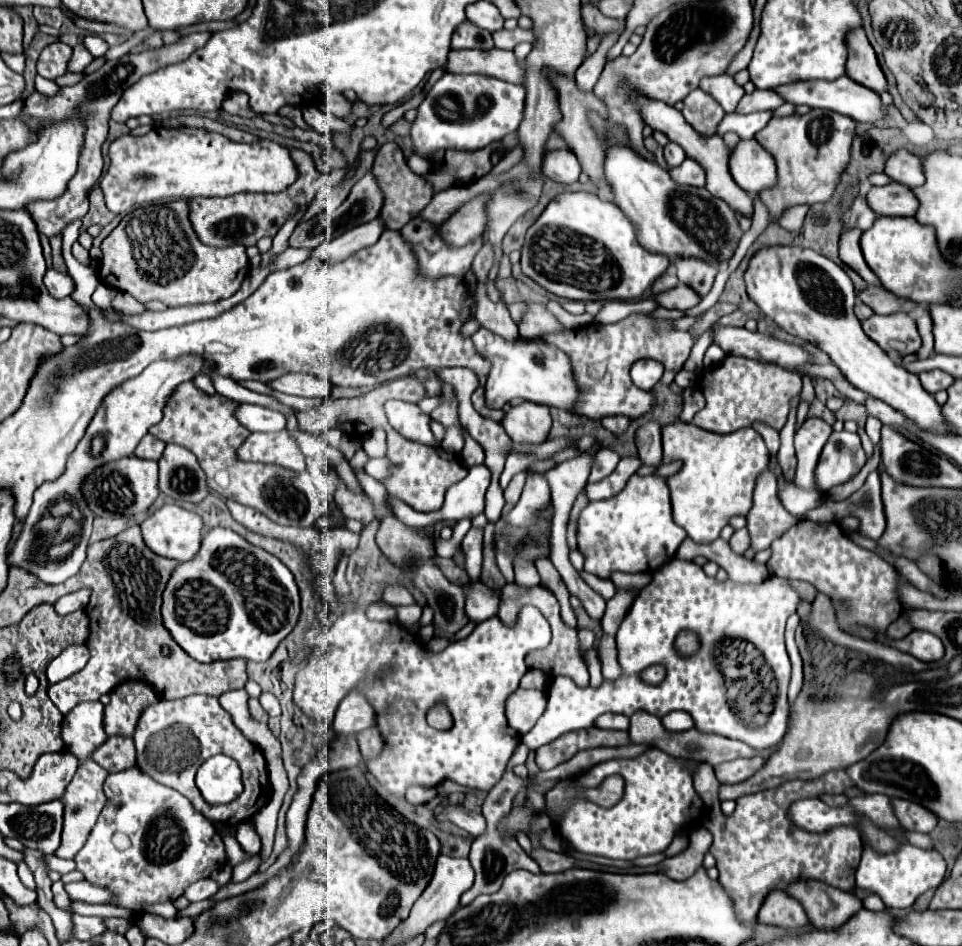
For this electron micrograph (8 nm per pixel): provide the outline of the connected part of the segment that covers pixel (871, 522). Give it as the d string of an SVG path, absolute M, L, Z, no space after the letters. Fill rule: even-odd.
M872 471L866 483L850 495L846 501L834 503L826 501L820 507L814 507L806 513L806 519L812 521L840 521L842 517L854 515L860 519L860 531L872 539L880 539L886 531L884 503L880 499L880 475Z

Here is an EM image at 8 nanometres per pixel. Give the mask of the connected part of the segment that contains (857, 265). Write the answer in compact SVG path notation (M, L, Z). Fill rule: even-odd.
M846 227L840 235L840 259L852 267L868 285L880 285L878 277L870 271L870 267L866 265L864 257L862 257L862 249L860 249L860 235L862 231L856 227Z

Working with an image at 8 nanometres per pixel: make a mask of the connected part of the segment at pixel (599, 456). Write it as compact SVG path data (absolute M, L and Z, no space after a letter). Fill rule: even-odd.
M600 449L600 451L596 453L596 459L592 461L590 483L600 481L600 479L604 479L606 475L610 475L610 473L616 469L618 461L620 461L620 455L618 455L616 451L612 451L612 449Z

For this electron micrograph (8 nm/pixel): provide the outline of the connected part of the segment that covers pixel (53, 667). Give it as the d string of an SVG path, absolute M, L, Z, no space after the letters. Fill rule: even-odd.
M74 645L68 647L66 651L62 651L62 655L58 655L46 669L46 677L50 681L50 685L68 679L70 675L82 671L88 663L88 647L86 645Z

